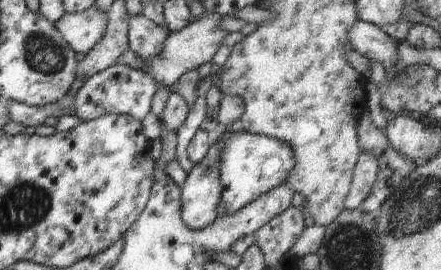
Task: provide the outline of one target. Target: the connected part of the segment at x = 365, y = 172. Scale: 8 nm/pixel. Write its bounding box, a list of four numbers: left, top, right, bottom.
[344,152,378,210]

